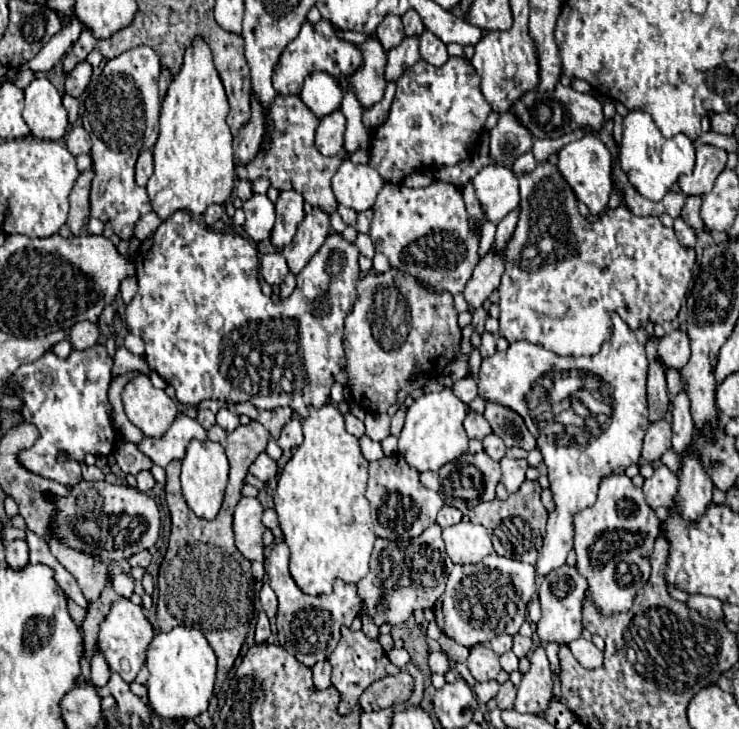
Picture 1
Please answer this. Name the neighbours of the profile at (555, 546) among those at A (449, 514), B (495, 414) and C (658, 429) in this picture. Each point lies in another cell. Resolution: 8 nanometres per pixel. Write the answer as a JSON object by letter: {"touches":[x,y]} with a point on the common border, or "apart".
{"A":"apart","B":{"touches":[535,438]},"C":{"touches":[643,439]}}

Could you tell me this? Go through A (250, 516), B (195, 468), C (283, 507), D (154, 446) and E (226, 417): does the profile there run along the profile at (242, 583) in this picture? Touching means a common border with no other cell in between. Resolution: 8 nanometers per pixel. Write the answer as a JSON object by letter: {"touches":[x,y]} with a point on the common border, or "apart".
{"A":{"touches":[233,533]},"B":{"touches":[224,490]},"C":"apart","D":{"touches":[171,461]},"E":{"touches":[225,429]}}

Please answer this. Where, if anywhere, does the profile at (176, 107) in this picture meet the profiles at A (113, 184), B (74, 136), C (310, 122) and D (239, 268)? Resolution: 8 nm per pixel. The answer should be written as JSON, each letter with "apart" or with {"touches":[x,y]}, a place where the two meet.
{"A":{"touches":[158,124]},"B":"apart","C":{"touches":[234,171]},"D":{"touches":[182,210]}}

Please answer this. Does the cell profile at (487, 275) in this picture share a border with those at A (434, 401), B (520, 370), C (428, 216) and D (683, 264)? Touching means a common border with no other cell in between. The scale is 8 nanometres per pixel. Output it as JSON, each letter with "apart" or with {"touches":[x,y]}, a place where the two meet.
{"A":"apart","B":"apart","C":{"touches":[471,275]},"D":{"touches":[502,272]}}

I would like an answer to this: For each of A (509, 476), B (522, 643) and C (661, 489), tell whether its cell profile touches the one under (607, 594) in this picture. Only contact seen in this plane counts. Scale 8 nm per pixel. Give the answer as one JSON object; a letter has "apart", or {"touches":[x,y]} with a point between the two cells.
{"A":"apart","B":"apart","C":{"touches":[645,500]}}

